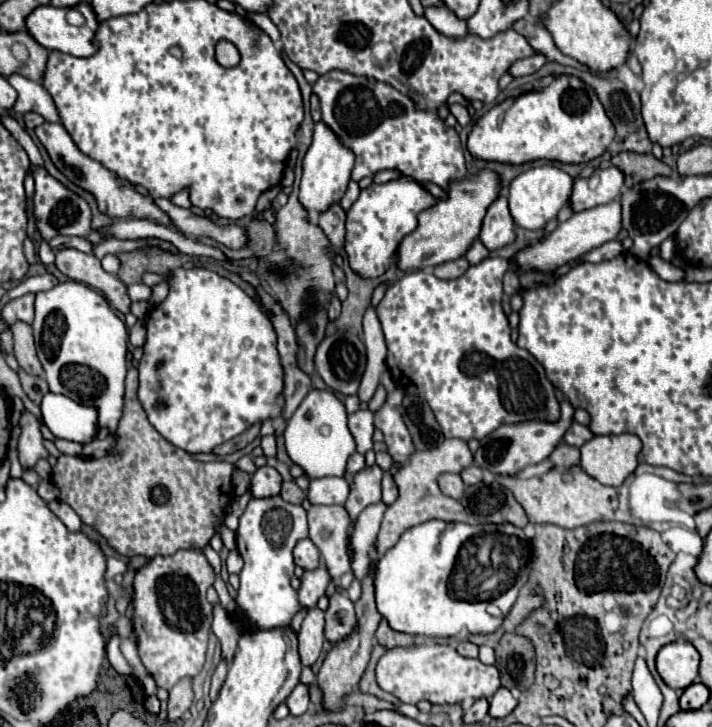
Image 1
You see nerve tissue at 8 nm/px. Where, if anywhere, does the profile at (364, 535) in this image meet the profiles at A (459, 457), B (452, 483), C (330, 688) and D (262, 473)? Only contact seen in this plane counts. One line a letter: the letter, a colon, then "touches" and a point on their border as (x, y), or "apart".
A: touches (380, 524)
B: apart
C: touches (370, 562)
D: apart

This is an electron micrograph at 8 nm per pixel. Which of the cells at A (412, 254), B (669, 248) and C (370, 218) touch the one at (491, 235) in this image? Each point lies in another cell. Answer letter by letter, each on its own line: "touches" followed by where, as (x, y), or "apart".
A: touches (486, 213)
B: apart
C: apart

